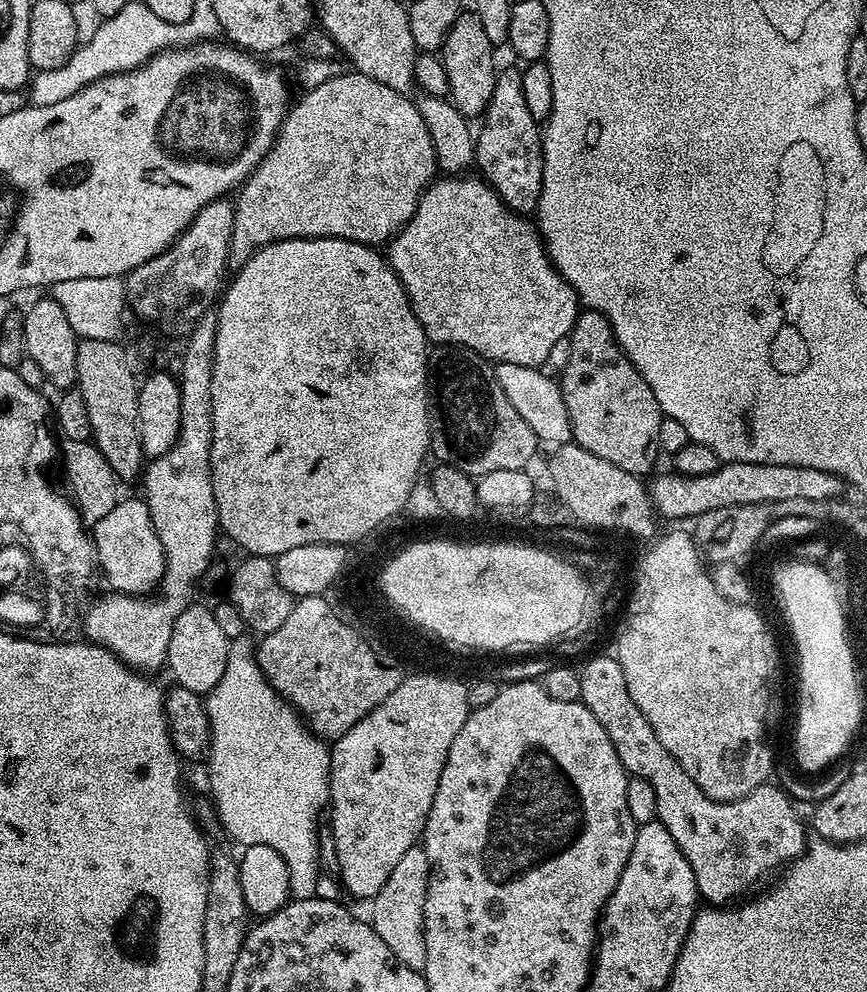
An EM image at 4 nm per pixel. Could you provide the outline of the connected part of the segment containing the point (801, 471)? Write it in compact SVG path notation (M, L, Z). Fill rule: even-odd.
M762 462L721 463L718 470L701 476L681 476L668 470L665 476L650 484L653 509L668 520L691 521L710 510L722 510L726 506L750 506L767 504L773 506L790 499L810 499L815 502L832 502L846 484L839 476L826 470L814 470L810 466L786 466L785 464L763 464Z

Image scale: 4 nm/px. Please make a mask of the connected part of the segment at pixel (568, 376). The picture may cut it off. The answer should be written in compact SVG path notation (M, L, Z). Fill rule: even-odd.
M584 310L577 315L566 337L567 348L564 373L558 376L558 383L570 414L572 440L621 470L639 478L646 477L652 468L648 447L656 444L662 419L654 390L646 386L646 378L642 378L622 351L610 322L600 312Z

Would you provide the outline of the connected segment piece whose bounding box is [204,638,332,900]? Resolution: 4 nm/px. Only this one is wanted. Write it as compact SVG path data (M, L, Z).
M241 638L231 645L228 649L228 661L226 662L225 672L221 676L221 680L213 686L212 691L207 693L204 700L204 709L208 712L208 725L212 731L208 742L208 750L206 753L206 761L208 760L208 784L212 787L212 800L215 815L218 817L219 827L222 826L234 839L240 843L240 846L250 844L261 844L262 846L270 846L274 850L278 850L278 854L282 854L282 858L288 867L290 874L290 893L297 900L304 900L307 896L317 895L316 888L316 872L321 871L320 851L316 845L318 835L318 823L316 819L320 816L320 811L325 811L326 805L330 800L328 790L328 773L332 767L332 758L330 748L325 741L319 736L315 736L313 732L308 731L301 715L284 699L283 696L277 696L273 688L268 684L268 679L262 674L262 670L258 666L254 655L253 645L247 644L247 639Z

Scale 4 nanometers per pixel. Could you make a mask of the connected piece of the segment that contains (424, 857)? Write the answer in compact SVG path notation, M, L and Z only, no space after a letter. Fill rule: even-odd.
M417 846L406 850L402 859L390 870L390 878L386 878L386 886L371 897L372 929L390 946L390 954L402 962L402 966L410 966L423 970L426 966L426 938L424 937L424 907L426 906L426 890L430 878L430 862L426 850Z

